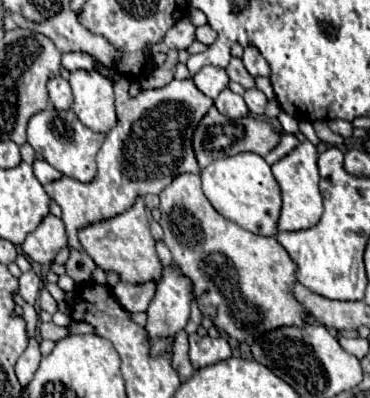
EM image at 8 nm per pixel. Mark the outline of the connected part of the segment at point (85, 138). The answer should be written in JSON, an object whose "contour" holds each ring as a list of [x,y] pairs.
{"contour":[[[47,108],[43,112],[37,112],[29,124],[27,124],[27,142],[33,146],[35,152],[39,152],[53,168],[63,172],[69,178],[91,182],[97,174],[95,156],[103,144],[107,134],[93,132],[87,126],[83,126],[73,110],[55,110]]]}

